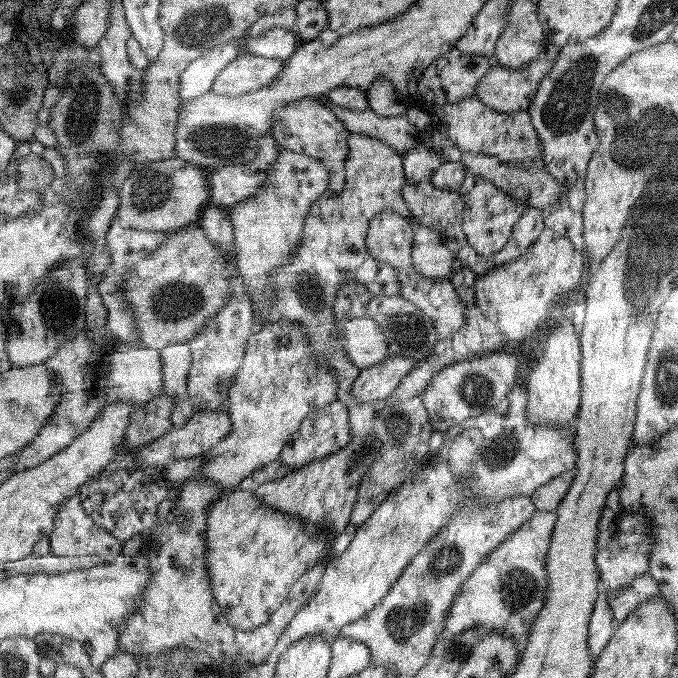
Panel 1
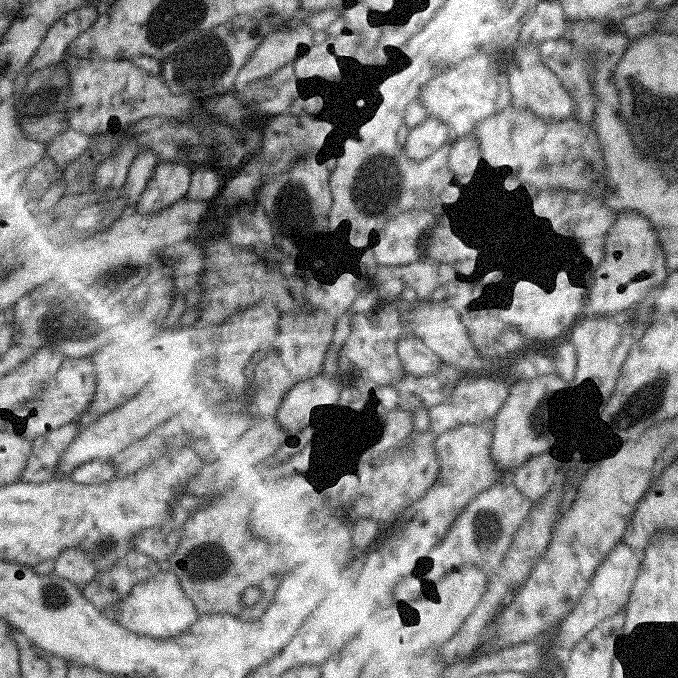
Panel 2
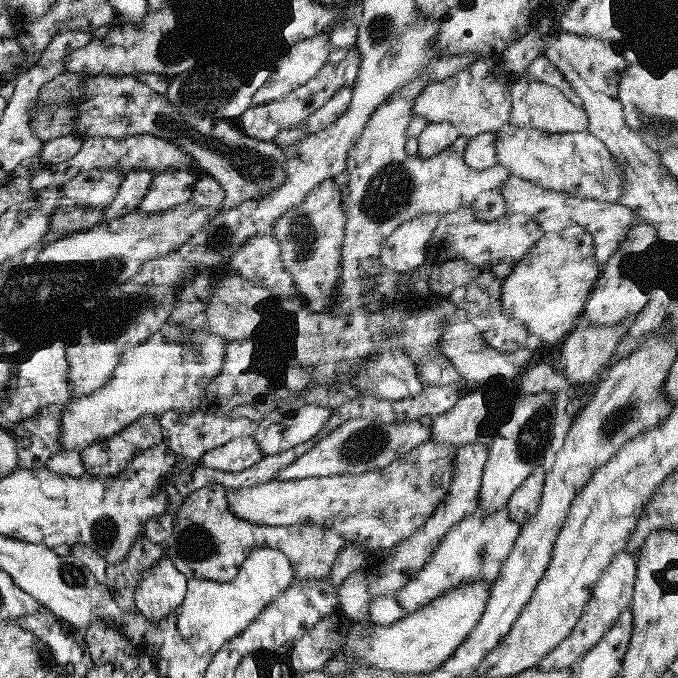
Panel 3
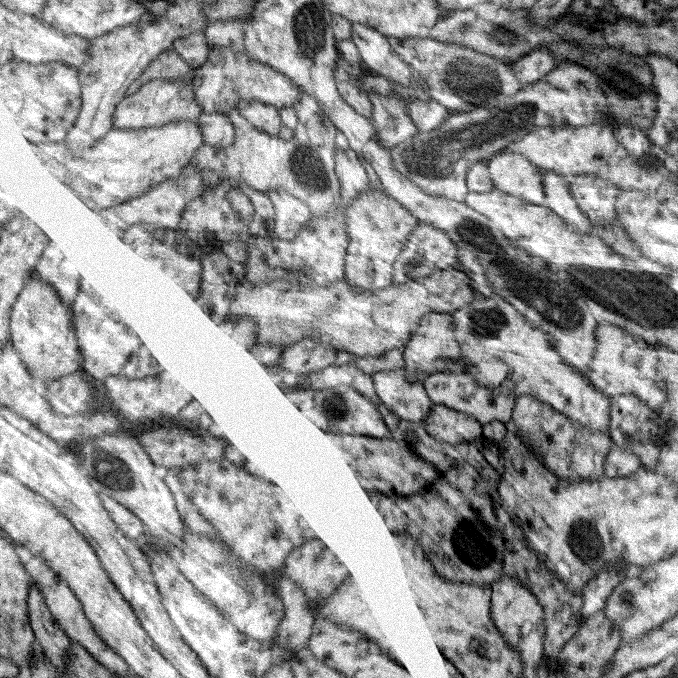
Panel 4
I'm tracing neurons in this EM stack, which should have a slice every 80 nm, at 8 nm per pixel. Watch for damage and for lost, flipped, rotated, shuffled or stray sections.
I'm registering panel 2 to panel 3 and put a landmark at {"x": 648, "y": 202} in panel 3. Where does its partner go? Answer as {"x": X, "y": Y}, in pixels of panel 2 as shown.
{"x": 641, "y": 206}

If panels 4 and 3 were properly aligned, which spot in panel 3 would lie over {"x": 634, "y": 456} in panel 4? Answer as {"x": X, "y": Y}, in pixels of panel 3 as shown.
{"x": 45, "y": 459}

